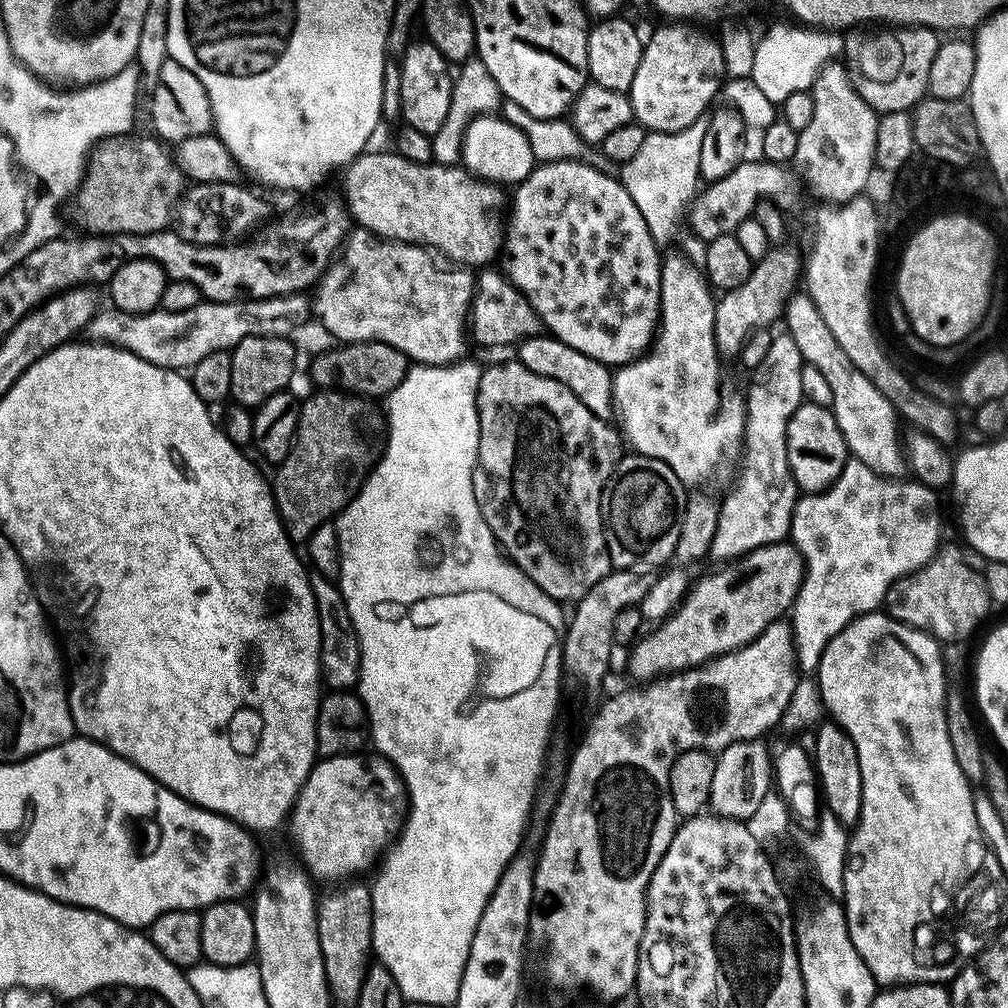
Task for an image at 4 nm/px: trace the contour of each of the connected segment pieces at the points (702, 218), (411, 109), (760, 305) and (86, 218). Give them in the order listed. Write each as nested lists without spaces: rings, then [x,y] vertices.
[[[752,158],[745,159],[726,178],[711,181],[708,188],[699,193],[691,203],[690,231],[704,241],[710,241],[719,236],[731,236],[739,224],[753,215],[755,206],[767,198],[781,210],[792,208],[800,200],[800,188],[802,192],[802,180],[791,167],[783,163],[761,162],[755,164]]]
[[[427,38],[413,39],[409,43],[403,60],[398,65],[400,73],[400,98],[398,107],[404,117],[403,123],[422,130],[422,134],[433,137],[446,122],[450,111],[451,94],[454,83],[454,72],[451,72],[450,61],[441,54]]]
[[[780,246],[755,261],[750,278],[734,290],[724,292],[716,301],[714,338],[721,357],[739,357],[740,347],[758,328],[768,328],[784,315],[788,299],[797,291],[802,280],[802,256],[789,246]]]
[[[132,134],[111,136],[88,157],[88,167],[84,169],[82,182],[70,200],[72,220],[81,228],[81,233],[106,237],[120,234],[141,236],[147,232],[165,231],[171,225],[168,224],[171,220],[173,223],[180,198],[186,191],[186,177],[176,164],[173,153],[159,139],[148,136],[140,136],[137,140]]]

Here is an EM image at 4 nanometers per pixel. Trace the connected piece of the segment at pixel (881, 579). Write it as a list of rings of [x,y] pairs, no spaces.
[[[852,458],[844,465],[840,477],[838,477],[825,492],[810,492],[801,495],[799,499],[797,499],[794,510],[792,511],[790,540],[791,543],[796,545],[796,548],[804,559],[804,581],[798,590],[796,601],[794,601],[790,609],[790,623],[792,626],[792,638],[796,642],[796,663],[801,673],[815,673],[816,667],[820,665],[822,650],[826,650],[830,638],[834,638],[834,634],[838,634],[838,630],[845,628],[856,616],[877,611],[877,609],[887,601],[888,591],[895,580],[902,579],[904,576],[908,575],[909,572],[916,572],[920,568],[925,568],[927,564],[931,562],[933,556],[941,551],[940,500],[936,496],[939,496],[937,489],[928,488],[915,478],[880,476],[874,470],[870,470],[870,466],[866,466],[861,460]]]

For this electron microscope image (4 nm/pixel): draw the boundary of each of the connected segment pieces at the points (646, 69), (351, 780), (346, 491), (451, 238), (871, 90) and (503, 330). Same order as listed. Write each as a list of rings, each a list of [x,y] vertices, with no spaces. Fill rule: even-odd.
[[[668,22],[665,25],[665,28],[658,29],[652,37],[647,37],[642,62],[638,62],[634,82],[627,90],[635,123],[643,126],[648,132],[674,132],[690,126],[709,111],[708,103],[718,96],[726,80],[723,50],[719,39],[703,40],[700,36],[691,36],[684,29],[687,27],[680,22]]]
[[[341,754],[317,759],[290,813],[292,840],[300,851],[299,863],[317,881],[340,882],[345,878],[355,877],[352,876],[355,872],[364,872],[368,867],[371,869],[404,827],[408,794],[396,768],[389,760],[376,754],[372,754],[368,761],[356,755],[360,754]]]
[[[316,390],[313,396],[300,406],[300,421],[296,427],[296,439],[292,451],[275,469],[274,495],[276,509],[284,521],[284,528],[294,542],[307,542],[319,524],[329,523],[356,497],[360,485],[376,467],[382,455],[382,441],[386,436],[386,416],[375,408],[366,396],[345,394],[340,390]]]
[[[368,150],[357,156],[342,172],[342,175],[344,175],[344,192],[342,191],[342,199],[348,206],[349,217],[351,217],[359,227],[367,228],[368,231],[373,232],[375,236],[386,240],[403,240],[406,244],[423,244],[425,248],[435,250],[441,257],[449,256],[449,258],[452,259],[449,261],[455,262],[460,266],[473,266],[472,264],[488,266],[493,263],[492,259],[494,259],[495,256],[499,257],[501,255],[504,242],[504,229],[506,227],[506,192],[501,185],[482,180],[479,176],[473,176],[467,168],[461,166],[459,163],[454,165],[442,165],[435,162],[419,164],[418,162],[410,162],[406,158],[402,158],[394,150],[388,150],[388,152],[372,151],[373,150]]]
[[[868,26],[863,30],[849,31],[845,35],[842,60],[854,90],[866,98],[868,105],[877,114],[908,112],[925,99],[930,65],[941,41],[941,37],[931,28]]]
[[[488,266],[481,276],[475,277],[476,290],[472,294],[470,313],[470,336],[473,341],[485,344],[488,348],[500,348],[503,344],[519,345],[520,341],[539,336],[542,332],[540,315],[530,306],[530,302],[508,281],[503,271]]]

